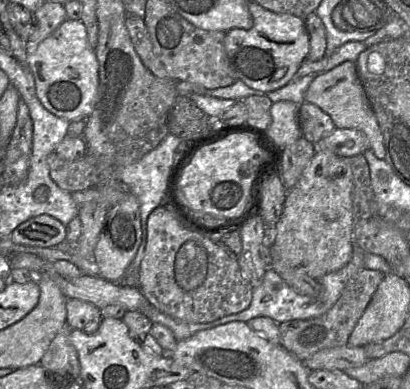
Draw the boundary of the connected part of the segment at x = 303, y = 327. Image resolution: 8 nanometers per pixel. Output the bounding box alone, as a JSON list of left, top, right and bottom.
[279,268,386,361]

